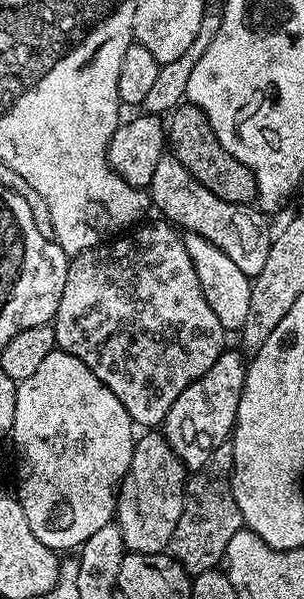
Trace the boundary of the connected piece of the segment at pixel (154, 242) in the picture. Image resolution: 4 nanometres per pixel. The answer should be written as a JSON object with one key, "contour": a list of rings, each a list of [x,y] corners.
{"contour":[[[157,220],[154,226],[149,225],[142,225],[108,244],[93,246],[81,254],[72,255],[67,272],[67,284],[63,284],[63,296],[59,296],[57,315],[51,323],[57,341],[56,349],[83,360],[83,364],[87,364],[87,368],[91,368],[91,372],[95,372],[95,376],[99,376],[99,380],[103,380],[103,384],[111,388],[111,392],[115,392],[119,404],[127,408],[127,416],[131,416],[133,423],[138,427],[145,426],[141,428],[160,427],[164,423],[171,404],[179,400],[179,392],[183,392],[183,388],[199,380],[199,376],[203,376],[203,372],[207,372],[207,368],[211,368],[211,364],[215,364],[215,360],[219,360],[219,356],[227,348],[227,342],[225,342],[227,331],[223,328],[223,324],[219,324],[215,312],[211,312],[211,304],[207,304],[207,296],[203,296],[203,288],[199,288],[199,276],[195,272],[195,264],[185,247],[184,237],[164,220]]]}

